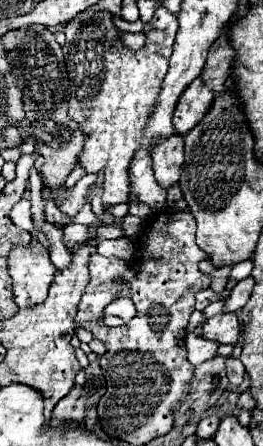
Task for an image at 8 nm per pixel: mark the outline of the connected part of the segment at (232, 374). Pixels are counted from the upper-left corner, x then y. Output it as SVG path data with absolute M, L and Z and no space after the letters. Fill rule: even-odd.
M227 358L227 378L233 386L239 386L245 378L245 366L241 364L241 360L235 360L235 358Z

